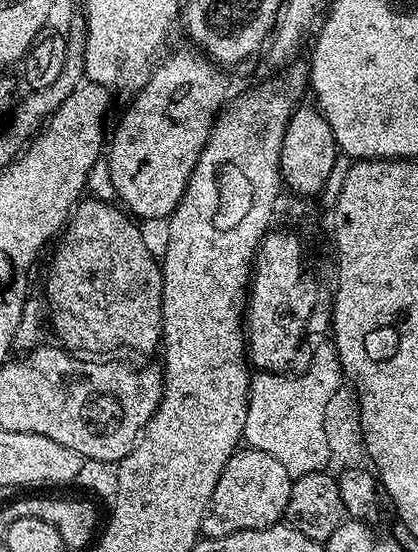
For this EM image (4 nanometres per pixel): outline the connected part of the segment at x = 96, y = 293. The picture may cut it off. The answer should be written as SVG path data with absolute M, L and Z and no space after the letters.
M86 199L73 209L57 241L58 249L50 260L50 273L46 276L49 327L50 324L54 327L57 343L74 354L78 351L118 352L121 348L130 352L159 351L162 342L162 266L159 257L148 250L141 227L137 223L134 225L135 221L117 203Z

